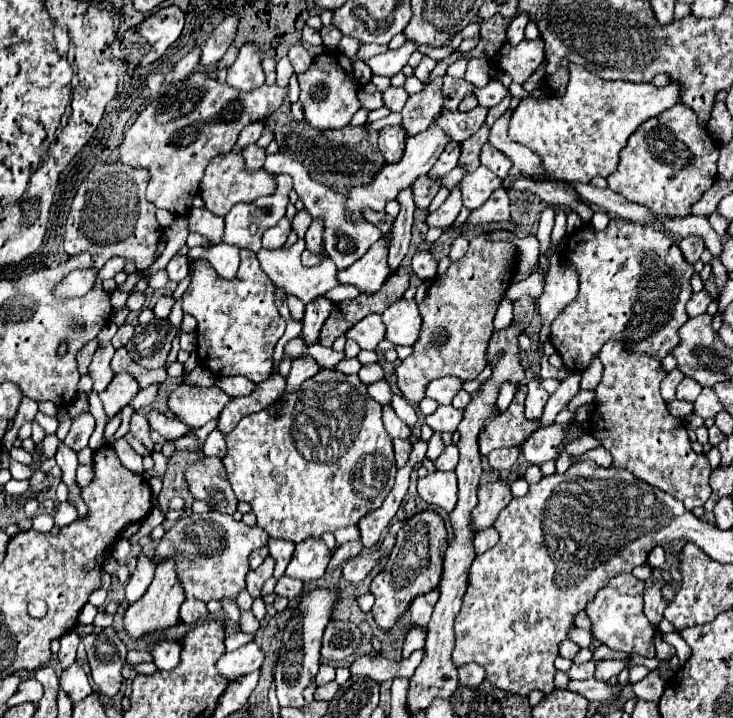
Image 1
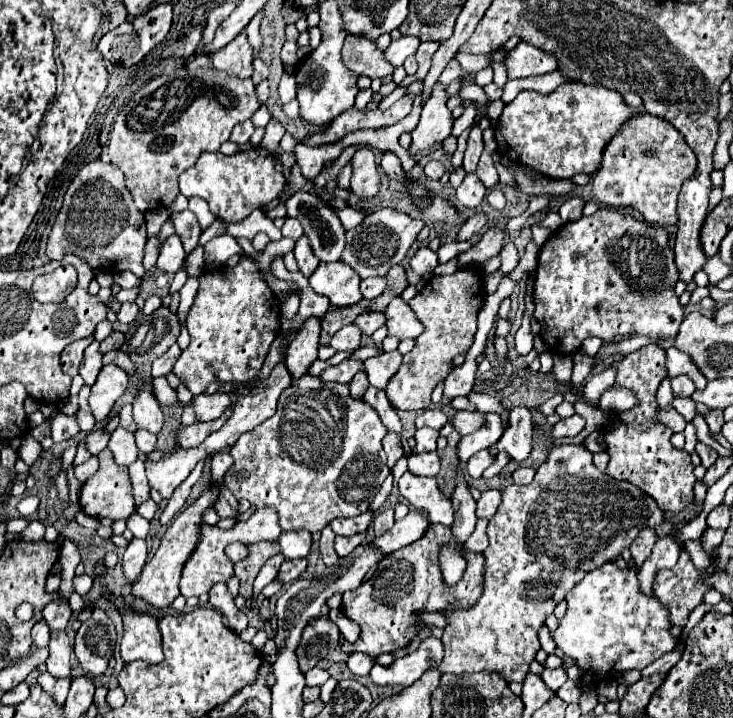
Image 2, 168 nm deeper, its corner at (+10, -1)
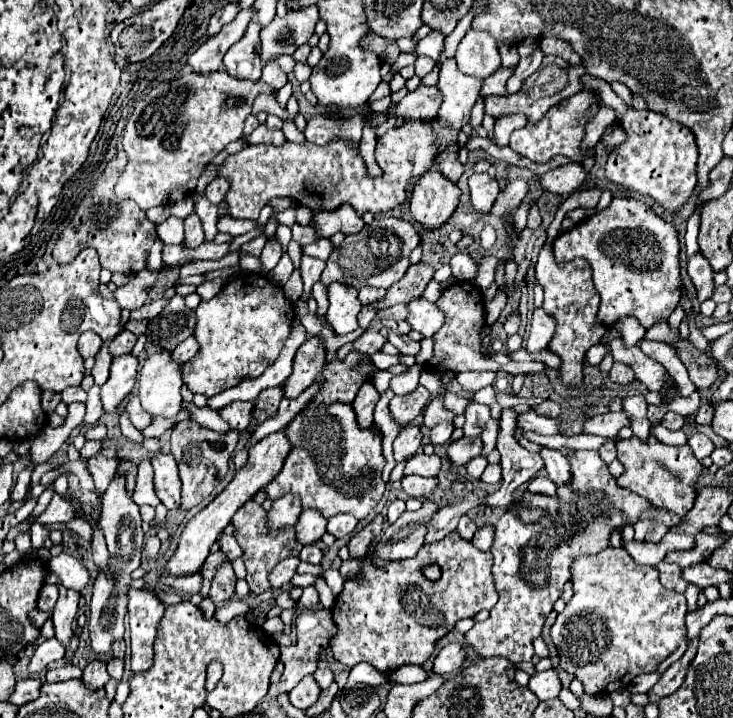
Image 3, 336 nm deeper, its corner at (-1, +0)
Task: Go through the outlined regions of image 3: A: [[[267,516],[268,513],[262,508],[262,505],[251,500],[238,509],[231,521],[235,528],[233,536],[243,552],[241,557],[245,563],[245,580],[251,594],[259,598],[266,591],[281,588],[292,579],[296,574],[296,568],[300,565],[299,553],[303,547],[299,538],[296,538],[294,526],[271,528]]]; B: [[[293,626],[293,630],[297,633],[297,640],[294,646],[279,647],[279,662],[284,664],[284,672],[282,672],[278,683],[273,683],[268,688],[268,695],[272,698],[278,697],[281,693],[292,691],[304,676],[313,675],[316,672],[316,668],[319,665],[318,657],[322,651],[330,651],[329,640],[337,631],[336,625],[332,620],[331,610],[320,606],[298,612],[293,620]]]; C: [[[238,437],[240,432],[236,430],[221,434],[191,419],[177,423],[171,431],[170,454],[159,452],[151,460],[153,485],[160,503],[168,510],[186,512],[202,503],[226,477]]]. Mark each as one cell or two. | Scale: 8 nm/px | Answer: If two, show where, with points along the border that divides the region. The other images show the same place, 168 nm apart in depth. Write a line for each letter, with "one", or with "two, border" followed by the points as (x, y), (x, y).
A: two, border (298, 556), (287, 556), (269, 573), (268, 582), (271, 588)
B: one
C: two, border (170, 454), (177, 466), (177, 474), (180, 481), (179, 508)

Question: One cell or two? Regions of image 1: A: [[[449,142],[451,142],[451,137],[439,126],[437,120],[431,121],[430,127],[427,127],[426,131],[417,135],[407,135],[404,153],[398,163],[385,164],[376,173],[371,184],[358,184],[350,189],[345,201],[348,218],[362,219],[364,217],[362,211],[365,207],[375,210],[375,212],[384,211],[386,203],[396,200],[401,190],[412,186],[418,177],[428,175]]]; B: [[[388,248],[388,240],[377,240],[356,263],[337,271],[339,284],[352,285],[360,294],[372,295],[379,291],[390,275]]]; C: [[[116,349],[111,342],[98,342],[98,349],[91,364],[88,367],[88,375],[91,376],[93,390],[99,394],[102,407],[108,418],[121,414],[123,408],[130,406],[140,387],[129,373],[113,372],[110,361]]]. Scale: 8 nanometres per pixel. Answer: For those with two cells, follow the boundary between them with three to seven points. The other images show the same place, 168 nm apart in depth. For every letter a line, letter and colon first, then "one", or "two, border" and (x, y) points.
A: one
B: one
C: two, border (116, 374), (108, 384), (99, 394)

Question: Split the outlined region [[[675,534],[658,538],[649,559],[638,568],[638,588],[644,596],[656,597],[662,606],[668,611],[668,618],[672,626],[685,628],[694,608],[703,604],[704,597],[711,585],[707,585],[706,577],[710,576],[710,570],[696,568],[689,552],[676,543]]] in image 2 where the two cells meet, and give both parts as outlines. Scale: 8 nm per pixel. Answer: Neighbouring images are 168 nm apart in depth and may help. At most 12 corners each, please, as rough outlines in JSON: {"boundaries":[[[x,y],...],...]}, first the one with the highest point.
{"boundaries":[[[675,534],[658,538],[638,568],[638,588],[656,597],[656,576],[677,563],[682,547]],[[684,547],[653,591],[672,626],[685,628],[712,586]]]}

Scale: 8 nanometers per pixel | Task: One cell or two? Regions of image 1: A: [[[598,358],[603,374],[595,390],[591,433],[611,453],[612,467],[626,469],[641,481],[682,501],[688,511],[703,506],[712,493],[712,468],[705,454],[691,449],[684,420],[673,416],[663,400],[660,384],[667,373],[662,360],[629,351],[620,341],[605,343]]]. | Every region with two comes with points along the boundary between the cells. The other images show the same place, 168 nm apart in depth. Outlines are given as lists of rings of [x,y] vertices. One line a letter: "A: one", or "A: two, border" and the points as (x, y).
A: one

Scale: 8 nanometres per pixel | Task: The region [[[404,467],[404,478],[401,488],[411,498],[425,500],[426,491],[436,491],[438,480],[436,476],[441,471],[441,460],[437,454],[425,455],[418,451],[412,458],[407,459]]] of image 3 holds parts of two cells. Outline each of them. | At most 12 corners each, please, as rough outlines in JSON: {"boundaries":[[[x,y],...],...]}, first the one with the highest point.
{"boundaries":[[[418,451],[407,459],[404,476],[436,477],[437,454]],[[404,476],[401,488],[411,498],[425,500],[436,491],[437,477]]]}

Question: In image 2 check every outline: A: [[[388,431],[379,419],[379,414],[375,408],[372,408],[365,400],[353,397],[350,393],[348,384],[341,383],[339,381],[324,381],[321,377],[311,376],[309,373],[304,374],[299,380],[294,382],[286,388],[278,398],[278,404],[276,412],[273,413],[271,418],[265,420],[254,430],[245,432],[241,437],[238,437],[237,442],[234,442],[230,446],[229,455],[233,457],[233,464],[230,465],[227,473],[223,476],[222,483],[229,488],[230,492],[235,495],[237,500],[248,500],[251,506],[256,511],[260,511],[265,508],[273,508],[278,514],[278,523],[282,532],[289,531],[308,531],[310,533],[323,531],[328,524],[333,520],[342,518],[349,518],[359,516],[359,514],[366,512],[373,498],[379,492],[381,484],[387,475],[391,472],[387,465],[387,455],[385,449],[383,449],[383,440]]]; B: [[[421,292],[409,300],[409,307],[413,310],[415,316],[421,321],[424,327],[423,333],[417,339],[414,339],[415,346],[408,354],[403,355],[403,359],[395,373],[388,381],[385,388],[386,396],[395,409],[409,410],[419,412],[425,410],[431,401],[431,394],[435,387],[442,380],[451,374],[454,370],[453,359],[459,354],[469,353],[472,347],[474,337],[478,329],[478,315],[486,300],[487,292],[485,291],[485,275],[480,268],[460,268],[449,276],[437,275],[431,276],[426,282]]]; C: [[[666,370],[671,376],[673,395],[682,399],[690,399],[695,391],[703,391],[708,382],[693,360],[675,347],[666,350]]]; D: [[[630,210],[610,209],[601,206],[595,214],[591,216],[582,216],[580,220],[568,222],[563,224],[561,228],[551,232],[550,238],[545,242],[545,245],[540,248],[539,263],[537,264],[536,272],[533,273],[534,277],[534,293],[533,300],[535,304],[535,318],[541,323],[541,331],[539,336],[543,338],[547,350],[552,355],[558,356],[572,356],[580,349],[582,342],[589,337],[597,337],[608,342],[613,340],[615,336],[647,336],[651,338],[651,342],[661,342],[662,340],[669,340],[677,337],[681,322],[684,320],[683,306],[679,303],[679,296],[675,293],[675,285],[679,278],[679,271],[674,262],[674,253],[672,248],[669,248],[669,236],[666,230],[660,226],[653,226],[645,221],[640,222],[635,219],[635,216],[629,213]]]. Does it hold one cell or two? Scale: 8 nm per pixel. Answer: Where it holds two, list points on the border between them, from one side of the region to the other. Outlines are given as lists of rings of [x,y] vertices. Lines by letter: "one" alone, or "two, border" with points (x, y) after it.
A: one
B: one
C: two, border (671, 376), (681, 373), (685, 374), (691, 380), (696, 390)
D: one

